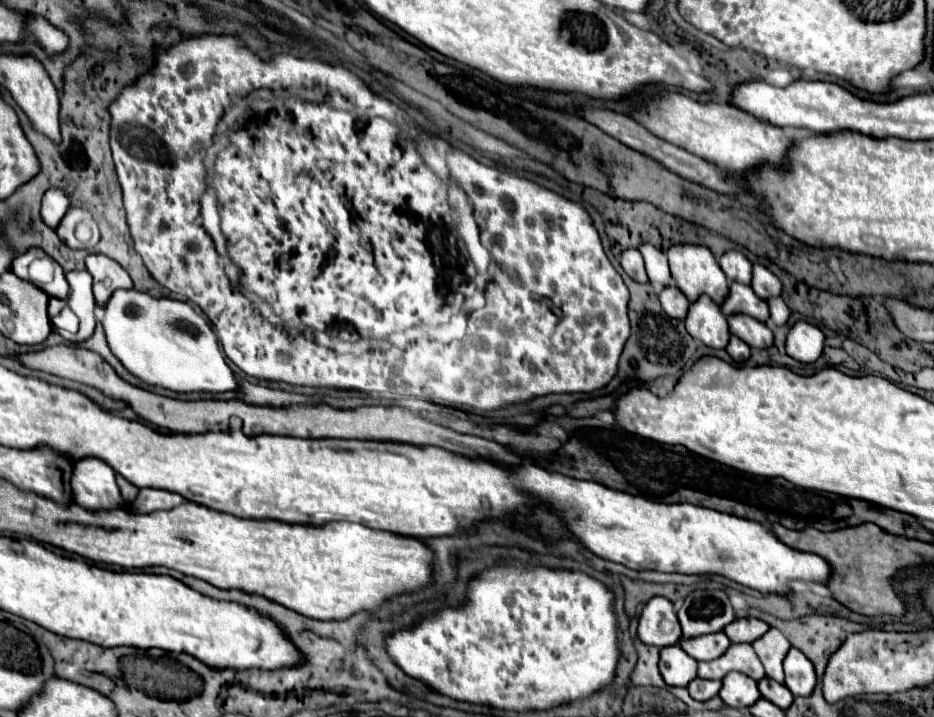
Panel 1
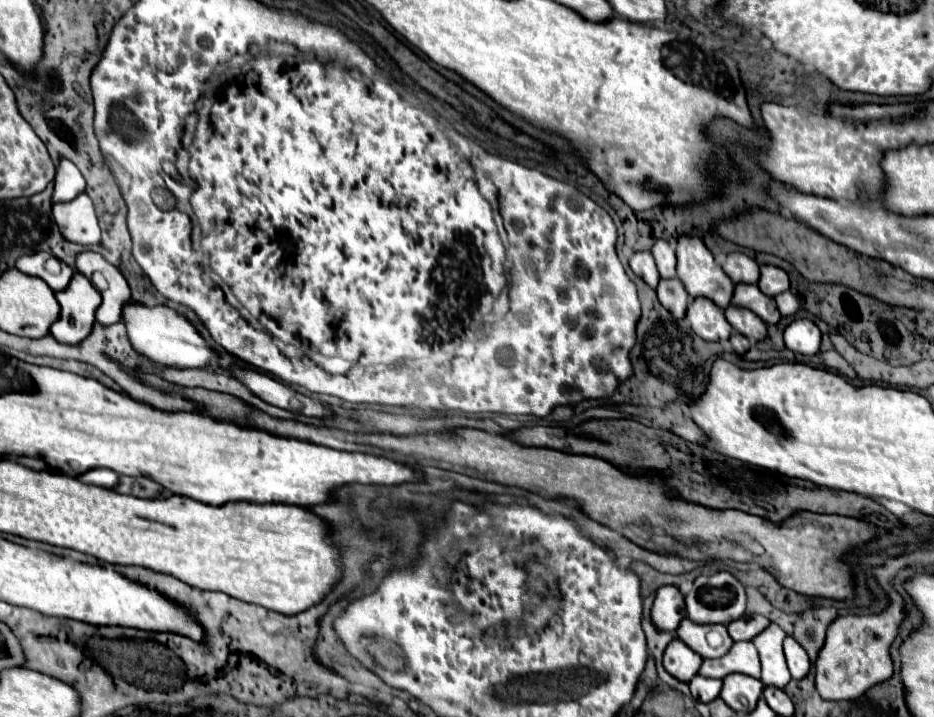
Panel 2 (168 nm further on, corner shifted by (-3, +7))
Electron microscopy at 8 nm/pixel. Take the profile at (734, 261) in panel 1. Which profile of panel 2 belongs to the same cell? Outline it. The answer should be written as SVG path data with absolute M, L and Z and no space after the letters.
M733 252L723 262L723 272L733 280L733 284L757 284L759 280L759 266L755 260L741 252Z

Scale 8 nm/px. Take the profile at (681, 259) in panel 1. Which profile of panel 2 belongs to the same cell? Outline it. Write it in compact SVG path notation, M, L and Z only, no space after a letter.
M681 236L677 242L677 276L691 298L705 296L725 310L733 296L733 282L713 260L699 238Z

